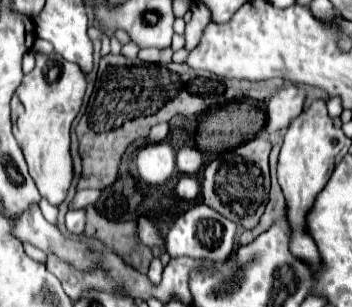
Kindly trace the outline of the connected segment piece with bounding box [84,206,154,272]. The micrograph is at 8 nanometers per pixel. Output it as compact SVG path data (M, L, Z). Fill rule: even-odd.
M94 206L86 207L86 236L94 236L108 248L116 250L124 262L132 264L136 270L148 272L152 262L152 250L136 240L136 222L114 222L102 216Z

